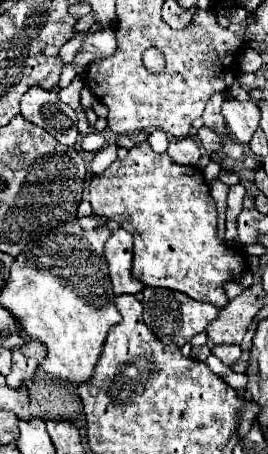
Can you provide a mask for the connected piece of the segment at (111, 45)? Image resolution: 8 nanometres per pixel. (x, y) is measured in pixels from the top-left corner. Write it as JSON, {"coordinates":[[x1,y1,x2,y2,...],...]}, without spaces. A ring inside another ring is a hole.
{"coordinates":[[112,27,89,34,73,60,76,62,76,73,84,71,92,61,113,56,118,50,117,42,115,30]]}

